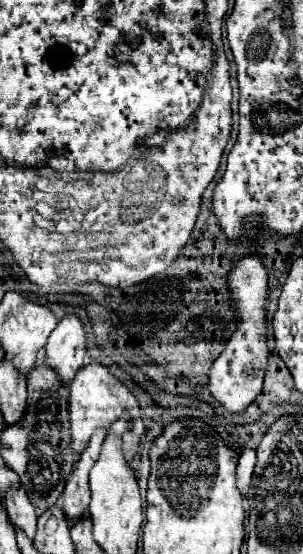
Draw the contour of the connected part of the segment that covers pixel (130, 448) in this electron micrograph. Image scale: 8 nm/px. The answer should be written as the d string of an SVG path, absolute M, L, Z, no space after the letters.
M91 361L89 365L81 367L77 371L77 377L73 379L71 391L69 391L69 421L71 421L73 451L79 455L85 449L85 445L89 443L89 437L93 435L93 431L97 427L109 429L109 425L123 413L131 413L133 429L129 429L123 435L123 453L125 453L127 461L131 461L135 457L139 441L143 441L143 435L145 435L145 425L141 419L141 409L139 409L137 399L127 389L127 385L121 383L119 379L115 379L115 375L109 371L109 367L101 365L99 361Z

